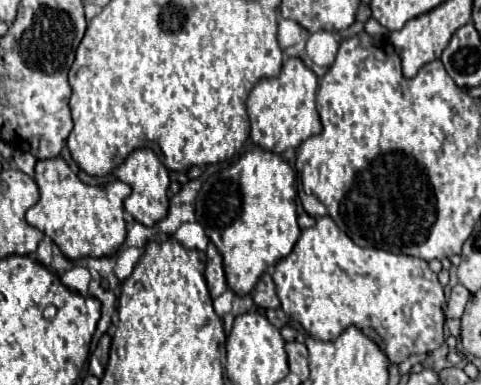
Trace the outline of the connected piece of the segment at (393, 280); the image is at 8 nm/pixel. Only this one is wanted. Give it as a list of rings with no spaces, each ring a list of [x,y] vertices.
[[[325,215],[309,229],[301,231],[299,241],[293,247],[293,253],[283,257],[273,271],[273,281],[281,309],[297,321],[311,337],[321,341],[335,341],[345,327],[357,325],[367,337],[371,337],[389,357],[391,365],[401,363],[415,353],[431,353],[443,345],[443,301],[445,293],[423,259],[415,259],[403,253],[389,253],[383,249],[369,249],[355,245],[337,225]]]

